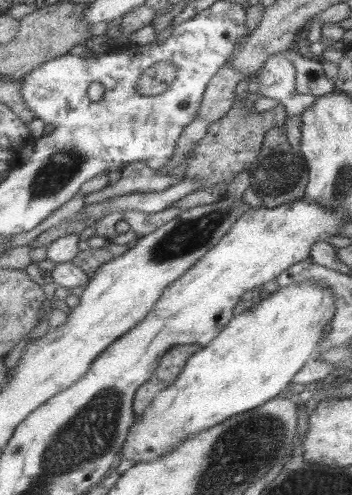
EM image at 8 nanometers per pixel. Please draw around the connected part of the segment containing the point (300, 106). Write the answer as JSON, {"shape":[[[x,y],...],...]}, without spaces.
{"shape":[[[281,52],[269,55],[252,80],[257,83],[257,94],[271,98],[285,107],[285,116],[300,115],[315,102],[312,94],[299,94],[295,90],[295,68]]]}

